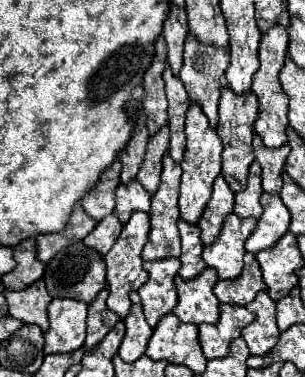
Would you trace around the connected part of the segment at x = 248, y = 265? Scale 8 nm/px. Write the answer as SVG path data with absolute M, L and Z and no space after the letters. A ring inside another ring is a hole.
M245 253L245 267L237 279L217 281L213 293L221 303L229 305L247 305L255 299L257 293L265 291L267 285L261 275L261 267L255 259L255 253Z

